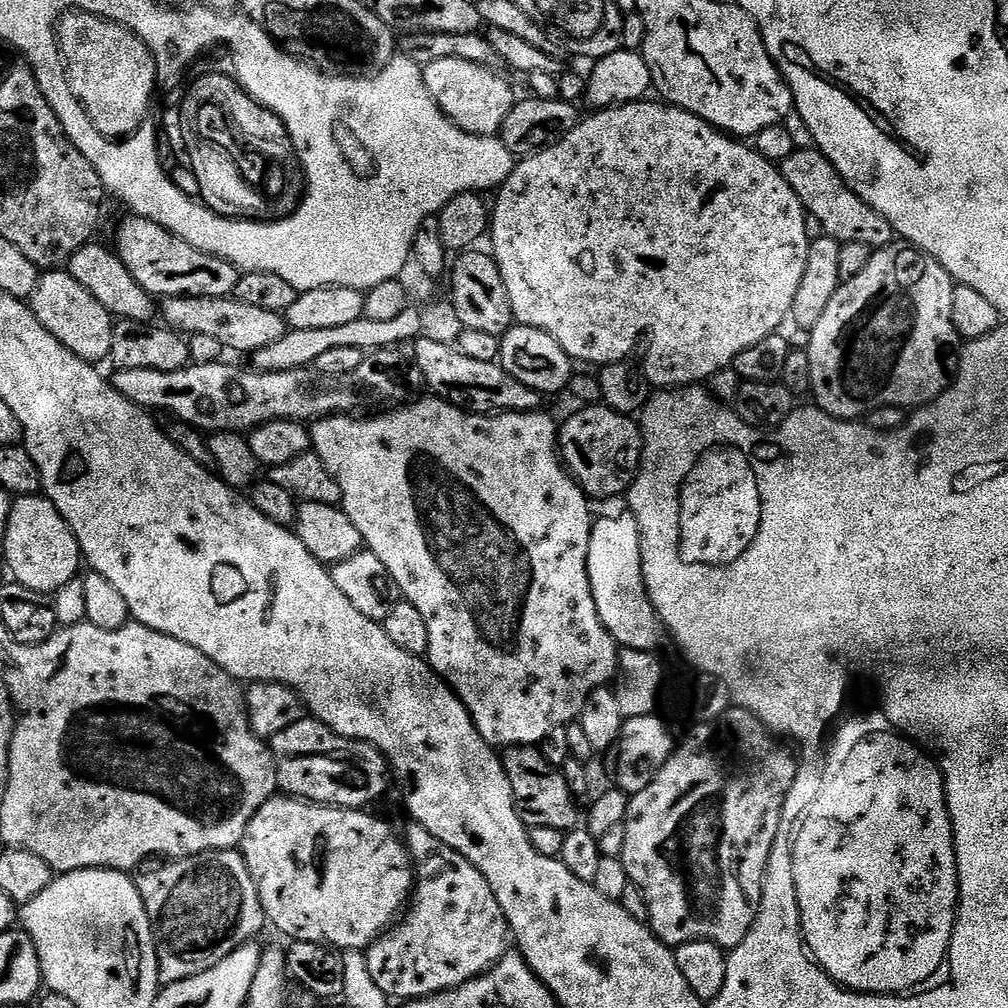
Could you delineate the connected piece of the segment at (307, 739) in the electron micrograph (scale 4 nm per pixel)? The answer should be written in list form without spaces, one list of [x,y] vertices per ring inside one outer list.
[[[305,718],[294,722],[294,726],[290,726],[286,730],[282,730],[282,734],[271,737],[270,747],[272,750],[272,758],[276,761],[276,783],[281,793],[287,794],[293,798],[302,800],[310,800],[313,804],[331,804],[334,808],[359,808],[367,809],[368,804],[372,804],[375,800],[380,800],[384,796],[384,791],[388,788],[388,772],[390,776],[390,765],[388,757],[383,752],[374,747],[372,744],[363,744],[360,740],[347,740],[346,737],[340,736],[332,728],[327,728],[322,721],[315,718]]]

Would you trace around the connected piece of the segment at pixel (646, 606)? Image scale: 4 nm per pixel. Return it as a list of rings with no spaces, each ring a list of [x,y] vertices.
[[[630,512],[597,517],[593,521],[587,572],[600,621],[619,647],[652,652],[664,636],[659,616],[649,600],[642,574],[641,538],[637,520]]]

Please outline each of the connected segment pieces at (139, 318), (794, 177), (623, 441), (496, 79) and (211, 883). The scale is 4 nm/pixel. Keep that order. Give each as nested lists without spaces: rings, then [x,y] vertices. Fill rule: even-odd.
[[[97,242],[83,244],[73,256],[68,259],[66,270],[82,286],[82,290],[87,290],[89,294],[94,294],[98,302],[116,320],[133,320],[143,324],[155,321],[158,316],[158,304],[152,295],[138,282],[134,282],[134,274],[126,270],[126,266],[116,255],[111,247],[103,248]]]
[[[815,147],[798,148],[794,154],[790,154],[790,158],[779,161],[778,167],[790,190],[798,194],[805,213],[815,223],[816,220],[820,223],[819,231],[823,235],[834,238],[840,245],[862,242],[873,250],[886,248],[893,243],[894,233],[890,222],[886,222],[886,218],[882,218],[878,210],[862,202],[862,198],[858,198],[858,194],[854,194],[854,190],[846,186],[838,170],[834,170],[834,166]]]
[[[584,406],[558,428],[558,451],[584,495],[596,500],[623,497],[640,471],[642,432],[635,419],[607,406]]]
[[[438,58],[438,62],[423,65],[426,90],[438,102],[448,119],[463,132],[475,136],[495,136],[506,122],[514,103],[512,88],[499,71],[466,62],[462,58]]]
[[[243,851],[203,852],[197,856],[181,856],[169,859],[161,868],[148,872],[136,880],[136,888],[142,894],[146,914],[152,919],[152,932],[156,936],[156,953],[160,963],[160,978],[164,984],[182,982],[202,974],[218,962],[230,958],[234,950],[255,941],[256,935],[266,928],[264,907],[258,898],[254,878],[244,861]]]

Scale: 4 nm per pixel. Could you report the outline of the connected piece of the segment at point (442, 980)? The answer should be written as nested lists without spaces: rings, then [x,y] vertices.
[[[432,842],[432,845],[425,850],[424,857],[418,860],[418,875],[414,880],[414,891],[410,897],[410,903],[403,913],[402,919],[393,924],[383,936],[379,936],[375,944],[367,949],[366,955],[368,965],[370,966],[370,975],[374,977],[375,984],[381,988],[382,994],[386,994],[393,1001],[401,1000],[401,1002],[407,1002],[410,1000],[420,1000],[424,996],[433,996],[439,992],[448,992],[451,988],[461,988],[466,982],[483,976],[484,973],[489,972],[491,968],[495,968],[496,963],[499,962],[503,956],[509,955],[509,952],[510,929],[508,927],[508,920],[504,916],[503,910],[498,906],[498,898],[494,894],[494,890],[490,890],[490,882],[486,882],[486,878],[483,874],[481,874],[462,853],[455,852],[453,848],[445,844]]]

